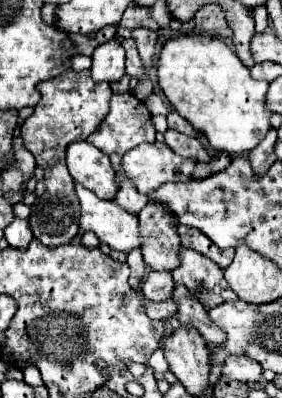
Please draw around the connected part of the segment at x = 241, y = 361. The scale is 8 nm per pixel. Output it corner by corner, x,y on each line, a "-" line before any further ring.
228,356
224,360
222,374
232,380
256,382
262,374
262,366
258,366
258,362
254,362
252,358
246,358
246,356

